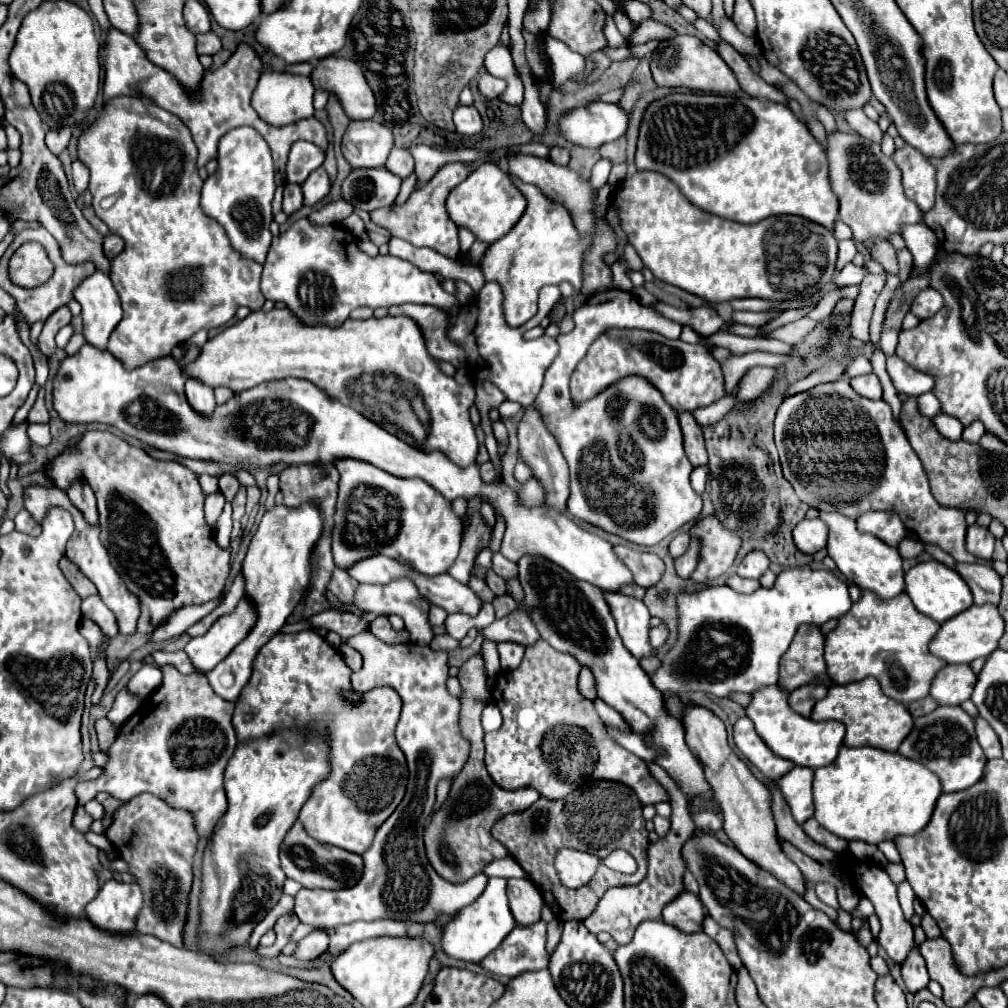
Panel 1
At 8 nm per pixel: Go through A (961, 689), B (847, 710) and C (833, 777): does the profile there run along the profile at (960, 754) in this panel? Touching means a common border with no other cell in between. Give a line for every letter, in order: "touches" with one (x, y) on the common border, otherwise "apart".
A: touches (949, 704)
B: touches (906, 736)
C: touches (925, 766)

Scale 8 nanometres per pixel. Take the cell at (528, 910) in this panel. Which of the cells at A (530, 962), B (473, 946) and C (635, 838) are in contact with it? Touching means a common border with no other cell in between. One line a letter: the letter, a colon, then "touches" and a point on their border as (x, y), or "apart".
A: touches (529, 925)
B: touches (509, 905)
C: touches (537, 888)

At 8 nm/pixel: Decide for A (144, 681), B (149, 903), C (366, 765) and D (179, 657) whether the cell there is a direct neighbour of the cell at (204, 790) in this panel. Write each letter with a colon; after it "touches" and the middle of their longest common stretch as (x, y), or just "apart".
A: touches (160, 684)
B: touches (169, 806)
C: touches (232, 724)
D: touches (176, 668)

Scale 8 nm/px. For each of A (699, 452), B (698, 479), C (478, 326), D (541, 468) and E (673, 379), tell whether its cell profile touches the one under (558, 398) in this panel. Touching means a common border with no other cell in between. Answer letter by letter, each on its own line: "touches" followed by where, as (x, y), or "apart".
A: touches (682, 442)
B: touches (691, 484)
C: touches (547, 369)
D: touches (560, 449)
E: touches (625, 377)

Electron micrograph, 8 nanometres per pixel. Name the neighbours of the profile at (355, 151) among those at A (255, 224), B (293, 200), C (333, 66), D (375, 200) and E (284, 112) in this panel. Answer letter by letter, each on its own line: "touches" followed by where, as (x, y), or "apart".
A: apart
B: apart
C: touches (362, 119)
D: touches (368, 167)
E: apart

